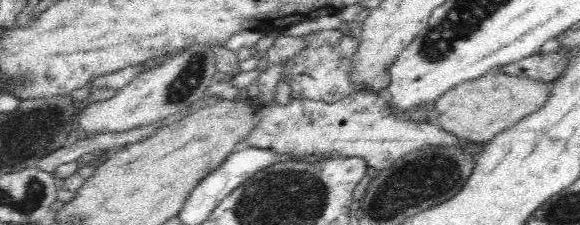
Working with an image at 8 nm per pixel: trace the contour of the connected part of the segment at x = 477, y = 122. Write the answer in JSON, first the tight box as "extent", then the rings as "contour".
{"extent":[434,71,552,144],"contour":[[[491,71],[478,79],[465,81],[448,89],[434,100],[434,123],[457,138],[474,144],[487,143],[497,138],[505,129],[525,119],[525,116],[541,109],[547,103],[552,88],[549,82]]]}

